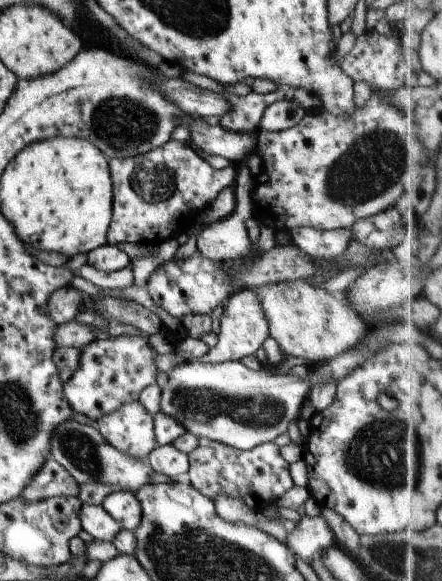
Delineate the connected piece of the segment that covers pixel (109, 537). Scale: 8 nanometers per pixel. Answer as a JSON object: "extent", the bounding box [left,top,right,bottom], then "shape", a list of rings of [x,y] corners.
{"extent":[79,504,121,542],"shape":[[[83,504],[79,512],[81,527],[88,532],[94,540],[112,542],[116,534],[121,531],[120,525],[95,504]]]}

